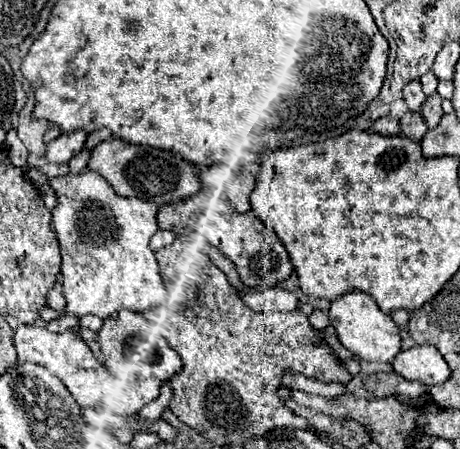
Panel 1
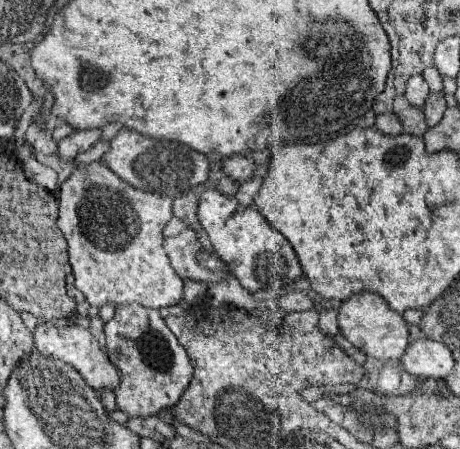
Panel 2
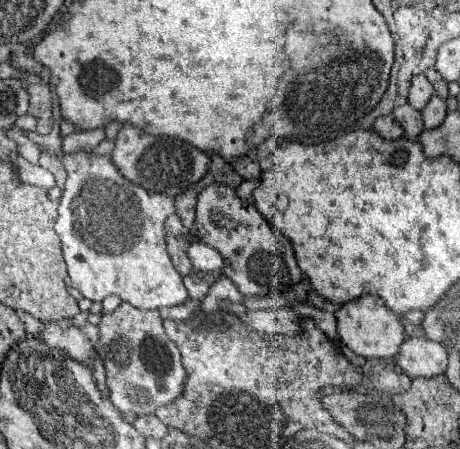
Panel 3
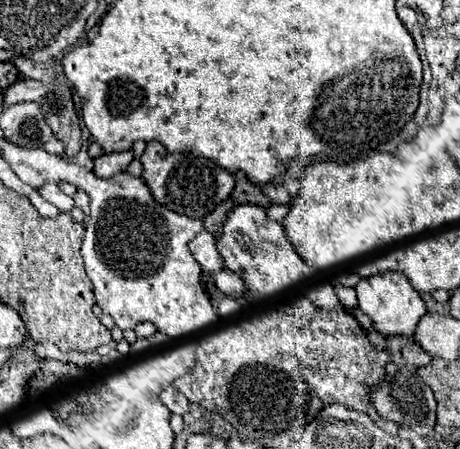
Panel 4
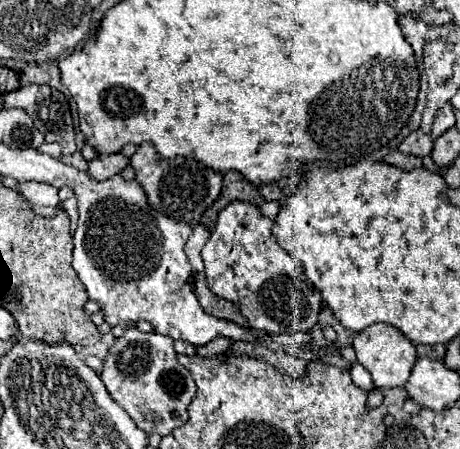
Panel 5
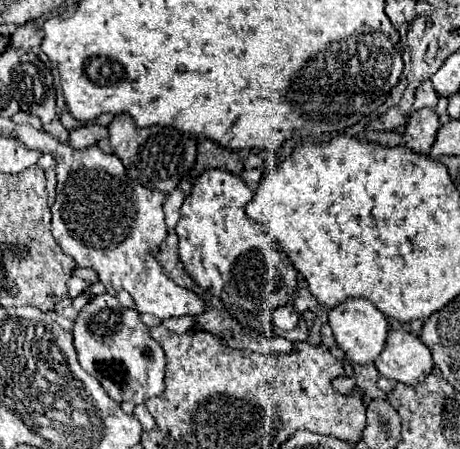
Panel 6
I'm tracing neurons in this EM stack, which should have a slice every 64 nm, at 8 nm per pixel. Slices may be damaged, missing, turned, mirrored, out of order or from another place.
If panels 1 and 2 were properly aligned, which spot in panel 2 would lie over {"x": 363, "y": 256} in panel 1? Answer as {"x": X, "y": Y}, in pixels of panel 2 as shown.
{"x": 371, "y": 253}

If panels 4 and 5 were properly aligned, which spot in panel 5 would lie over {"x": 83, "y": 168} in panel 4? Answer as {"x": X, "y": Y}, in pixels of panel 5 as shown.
{"x": 76, "y": 171}

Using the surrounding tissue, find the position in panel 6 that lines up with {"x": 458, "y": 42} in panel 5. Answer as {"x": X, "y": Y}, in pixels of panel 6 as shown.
{"x": 438, "y": 17}

